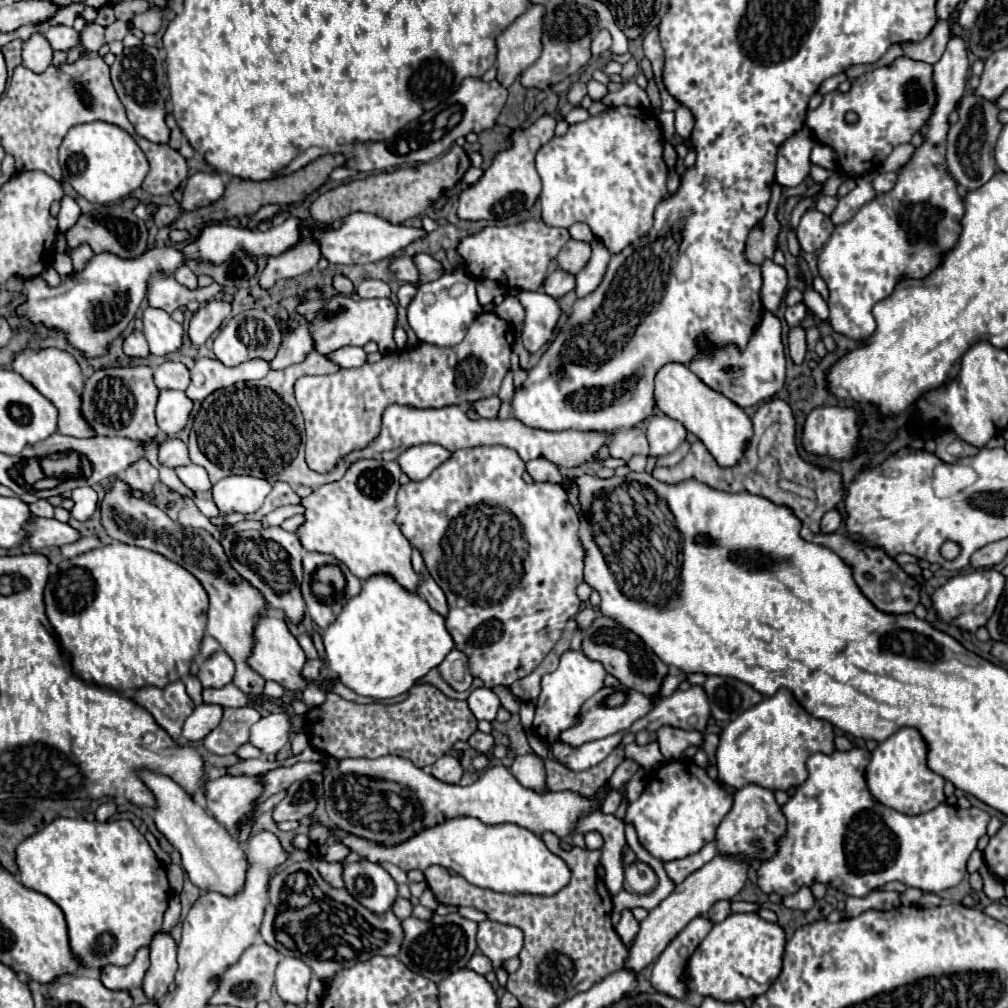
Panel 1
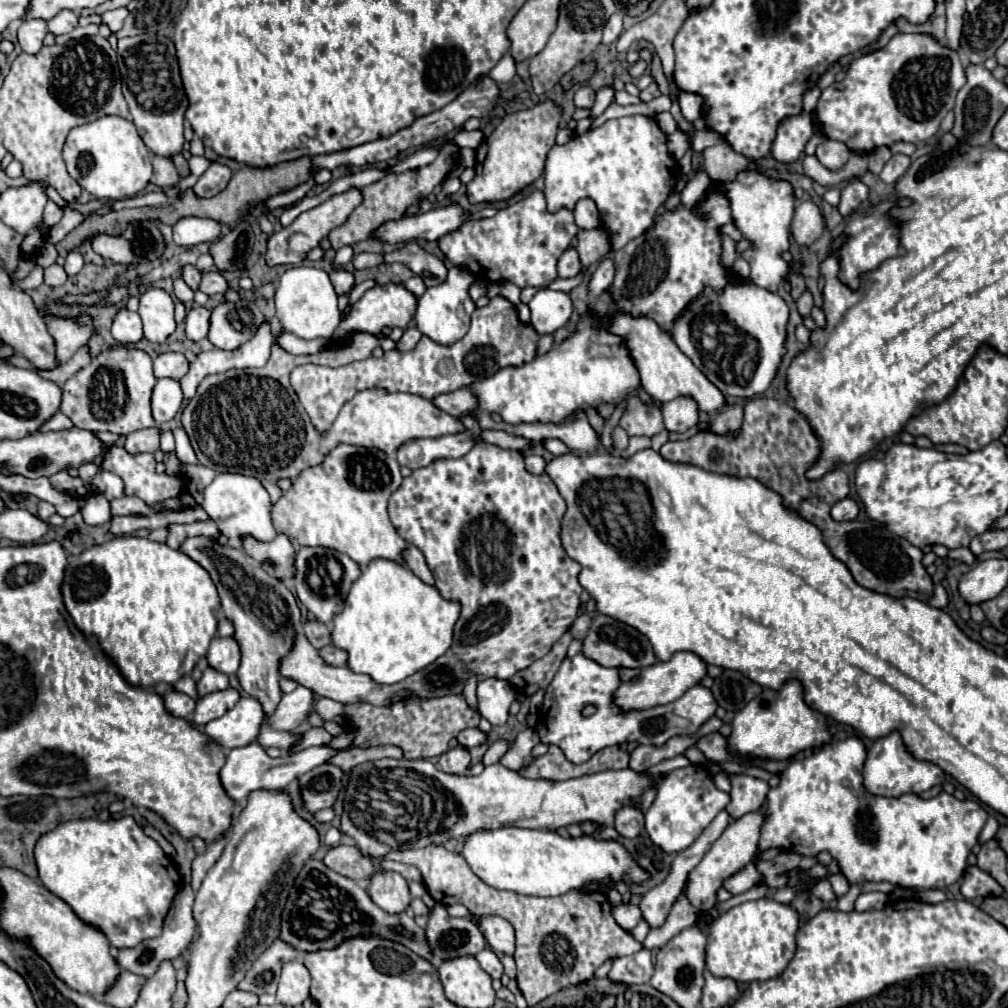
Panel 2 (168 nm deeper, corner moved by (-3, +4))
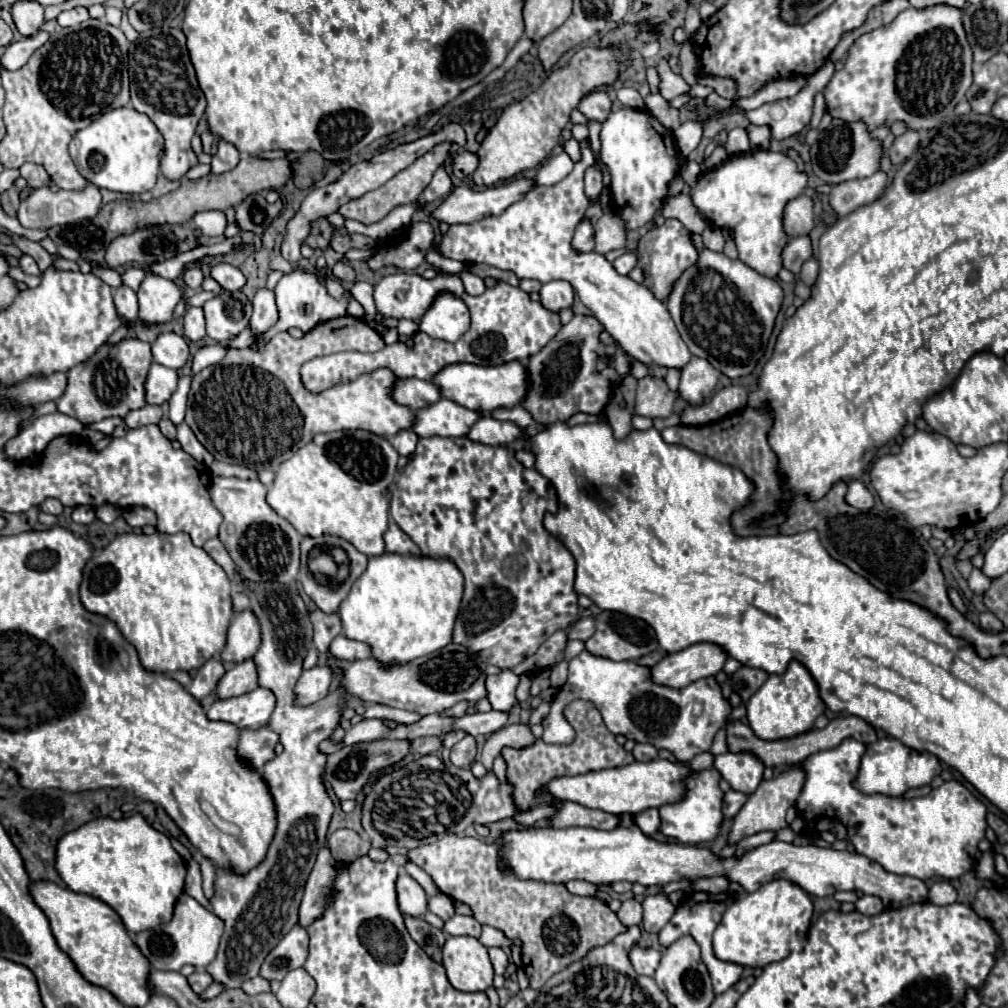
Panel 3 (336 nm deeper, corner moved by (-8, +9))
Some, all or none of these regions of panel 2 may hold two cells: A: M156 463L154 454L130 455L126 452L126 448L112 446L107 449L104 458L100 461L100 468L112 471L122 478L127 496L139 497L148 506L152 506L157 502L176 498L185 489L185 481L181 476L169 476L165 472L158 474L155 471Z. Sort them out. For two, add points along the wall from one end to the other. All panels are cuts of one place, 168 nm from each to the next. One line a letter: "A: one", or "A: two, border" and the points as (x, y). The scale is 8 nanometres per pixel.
A: one

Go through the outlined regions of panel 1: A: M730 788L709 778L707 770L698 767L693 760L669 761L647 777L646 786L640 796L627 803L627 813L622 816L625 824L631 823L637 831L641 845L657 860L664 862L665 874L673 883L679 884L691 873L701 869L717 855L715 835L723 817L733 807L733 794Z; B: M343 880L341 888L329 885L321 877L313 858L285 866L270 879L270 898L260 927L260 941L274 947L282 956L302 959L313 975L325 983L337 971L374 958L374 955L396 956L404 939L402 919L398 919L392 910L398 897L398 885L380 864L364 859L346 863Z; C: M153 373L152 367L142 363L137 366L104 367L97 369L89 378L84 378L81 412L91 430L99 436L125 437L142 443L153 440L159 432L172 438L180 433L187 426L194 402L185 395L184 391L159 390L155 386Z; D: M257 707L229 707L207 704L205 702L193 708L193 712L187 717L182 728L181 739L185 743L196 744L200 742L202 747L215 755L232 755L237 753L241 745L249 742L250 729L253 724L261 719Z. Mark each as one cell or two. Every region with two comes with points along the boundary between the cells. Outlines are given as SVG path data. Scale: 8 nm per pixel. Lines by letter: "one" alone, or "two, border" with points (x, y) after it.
A: two, border (713, 840), (710, 840), (699, 850), (691, 854), (668, 860), (664, 863)
B: two, border (344, 886), (370, 910), (379, 914), (389, 909), (391, 910)
C: two, border (160, 390), (154, 408), (156, 425), (160, 431)
D: two, border (224, 708), (218, 723), (201, 742)

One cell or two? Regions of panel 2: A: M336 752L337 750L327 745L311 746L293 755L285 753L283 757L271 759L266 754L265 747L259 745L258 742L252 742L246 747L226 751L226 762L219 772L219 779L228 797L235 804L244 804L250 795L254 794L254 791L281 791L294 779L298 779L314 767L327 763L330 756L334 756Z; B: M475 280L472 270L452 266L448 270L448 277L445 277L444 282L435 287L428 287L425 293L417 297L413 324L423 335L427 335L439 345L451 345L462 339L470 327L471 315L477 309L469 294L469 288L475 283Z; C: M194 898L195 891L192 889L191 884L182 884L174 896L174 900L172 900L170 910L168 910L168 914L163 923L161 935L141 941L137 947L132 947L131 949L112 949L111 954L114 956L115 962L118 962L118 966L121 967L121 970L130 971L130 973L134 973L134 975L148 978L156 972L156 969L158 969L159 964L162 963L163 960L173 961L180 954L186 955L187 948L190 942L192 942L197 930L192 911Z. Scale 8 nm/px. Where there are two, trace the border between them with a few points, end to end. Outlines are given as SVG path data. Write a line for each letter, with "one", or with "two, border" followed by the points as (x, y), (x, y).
A: one
B: one
C: one

